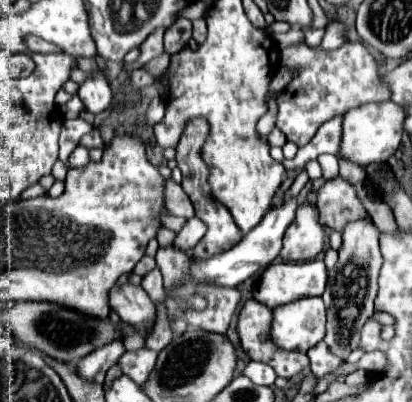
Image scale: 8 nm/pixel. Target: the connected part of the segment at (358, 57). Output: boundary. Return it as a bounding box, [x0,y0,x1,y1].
[276,40,390,146]

